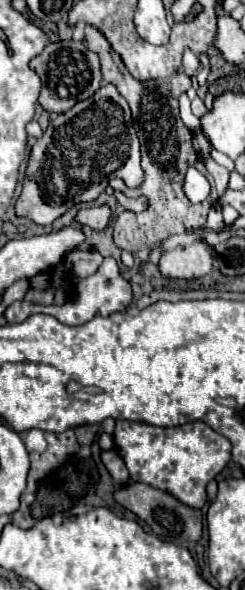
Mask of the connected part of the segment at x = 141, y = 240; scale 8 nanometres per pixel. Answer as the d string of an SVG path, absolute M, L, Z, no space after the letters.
M85 25L85 41L87 41L87 47L91 51L95 51L101 59L103 79L107 83L113 83L131 107L135 129L137 129L137 135L141 141L141 153L143 153L141 165L143 165L143 171L147 175L143 185L137 189L125 187L125 183L117 177L109 181L109 185L113 189L123 191L127 197L141 197L143 195L149 201L147 211L143 211L143 213L121 213L117 217L117 221L113 225L115 245L119 249L129 251L129 253L137 253L139 249L153 247L155 243L161 243L171 235L191 233L193 229L205 225L209 211L201 211L205 207L193 205L183 195L181 179L183 179L183 171L189 165L195 165L201 169L201 173L207 173L211 187L213 187L213 177L209 175L209 171L205 169L205 163L199 161L199 155L191 147L191 131L179 119L179 107L177 107L177 99L171 93L171 85L167 81L135 81L135 77L131 77L131 73L127 73L127 67L123 65L121 57L111 49L109 41L93 25Z

